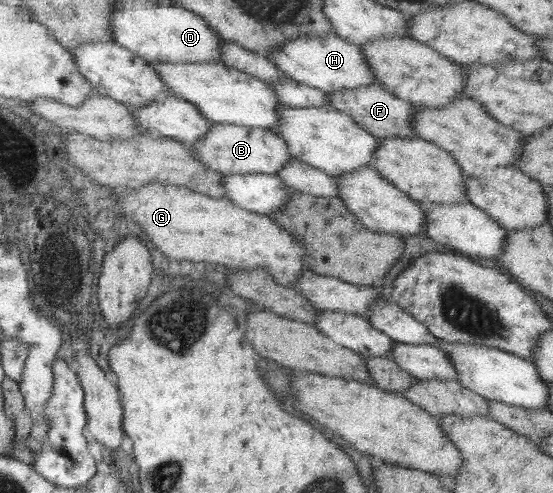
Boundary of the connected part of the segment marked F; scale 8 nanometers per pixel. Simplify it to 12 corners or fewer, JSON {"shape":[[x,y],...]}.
{"shape":[[383,84],[329,93],[378,138],[416,137],[418,106]]}

